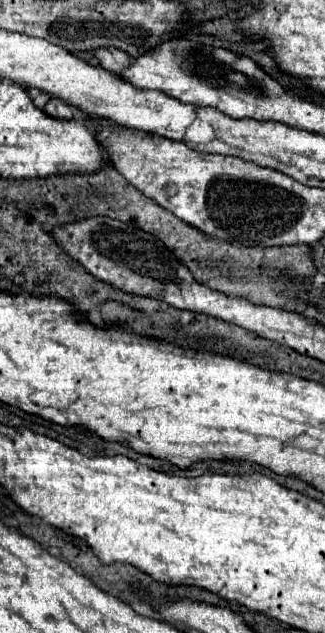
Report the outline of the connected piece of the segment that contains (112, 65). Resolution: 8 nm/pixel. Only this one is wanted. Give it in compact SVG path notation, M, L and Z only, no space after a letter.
M99 49L95 55L97 55L101 67L111 73L119 73L119 69L125 69L131 63L131 57L127 57L127 53L119 51L119 49Z

